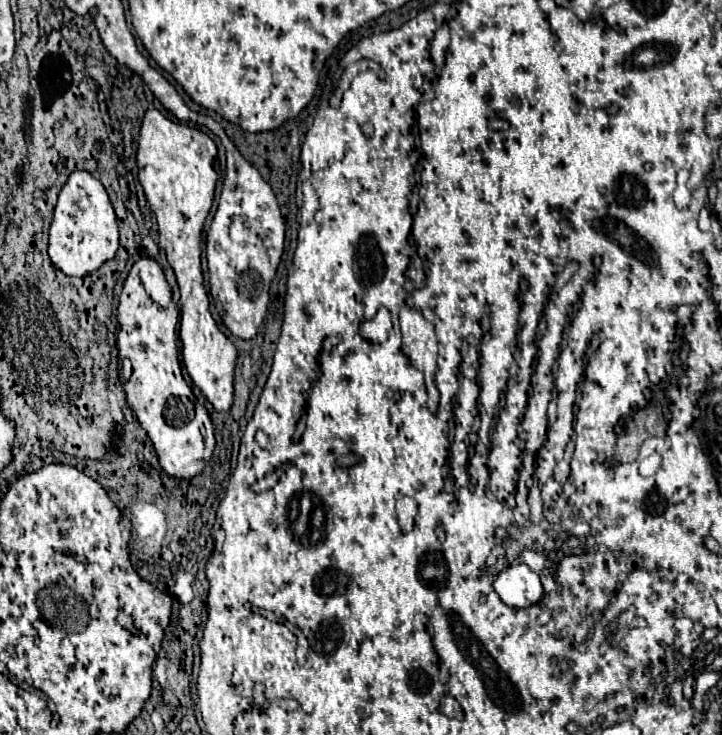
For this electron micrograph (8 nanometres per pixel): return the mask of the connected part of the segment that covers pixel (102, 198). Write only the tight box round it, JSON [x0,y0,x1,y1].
[48,170,118,276]

